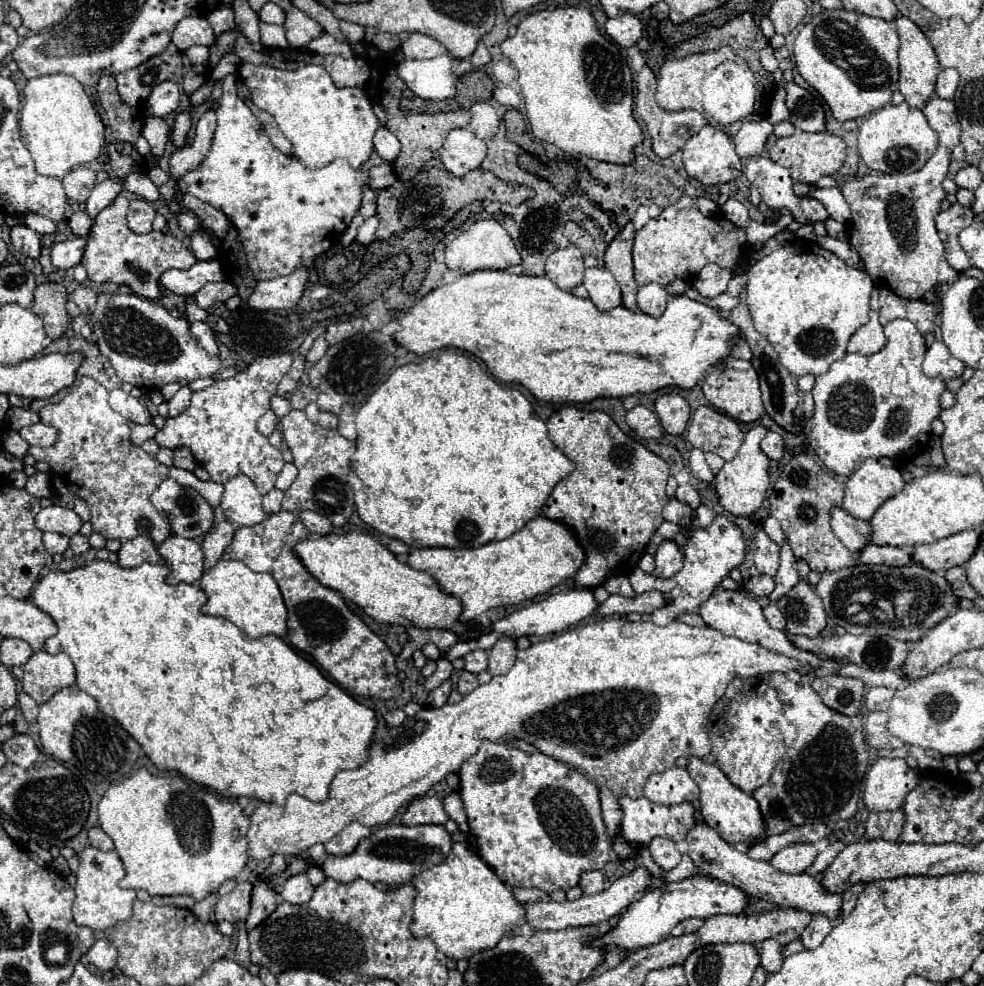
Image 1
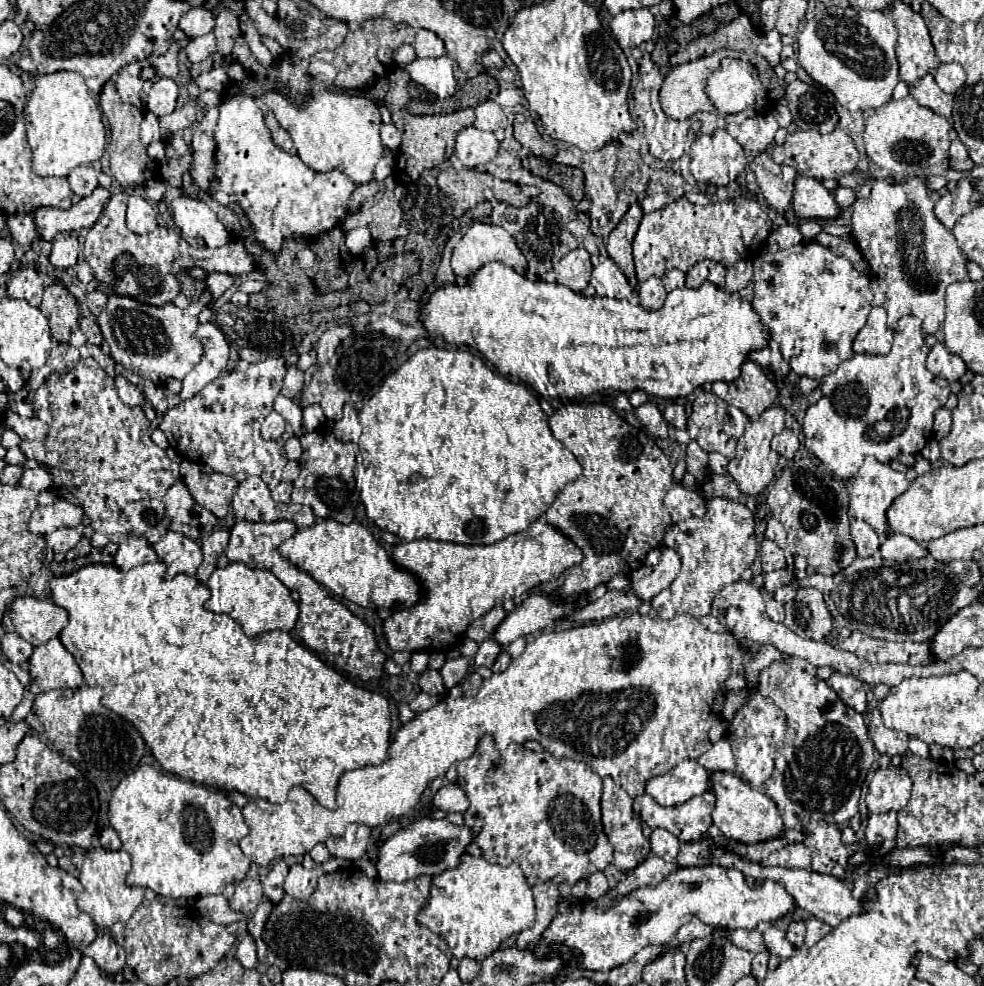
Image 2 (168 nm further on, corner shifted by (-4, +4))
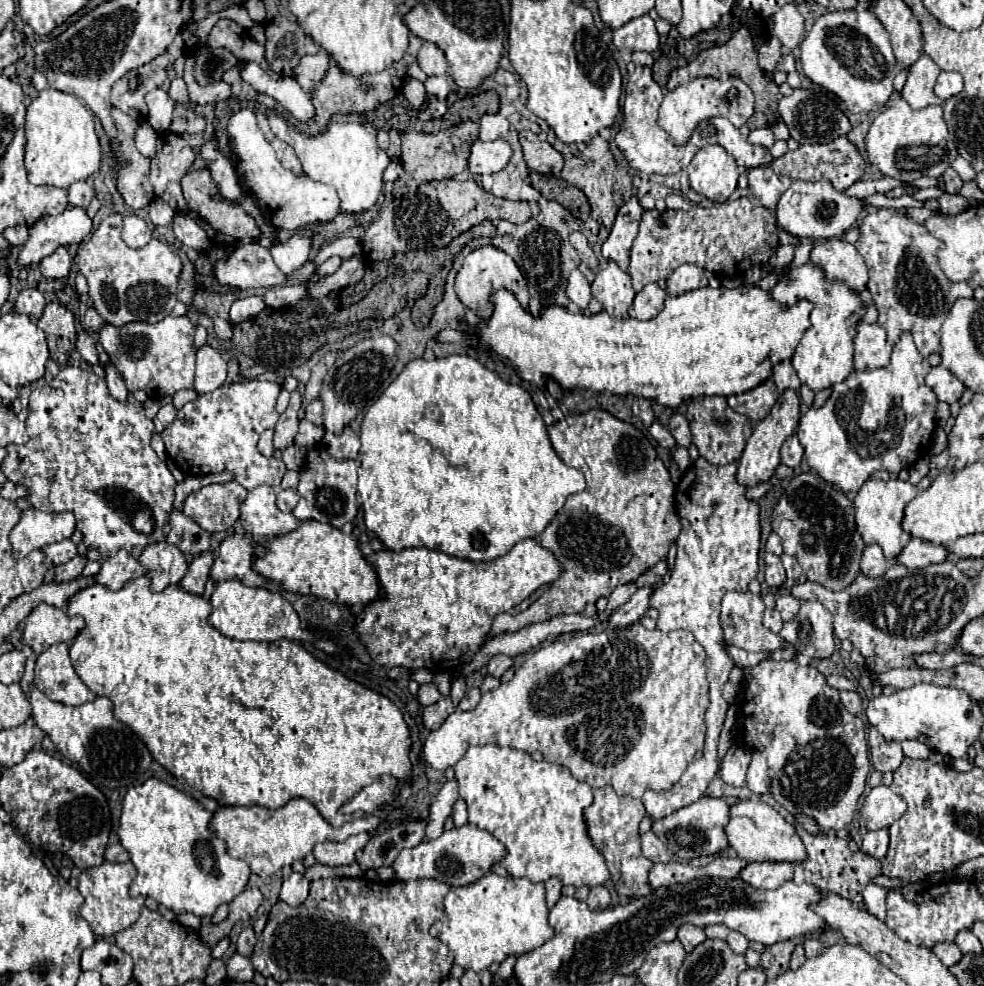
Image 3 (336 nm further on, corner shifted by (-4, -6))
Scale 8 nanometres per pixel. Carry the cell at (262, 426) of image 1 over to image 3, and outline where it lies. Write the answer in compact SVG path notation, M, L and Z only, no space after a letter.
M266 430L266 432L260 436L258 450L260 450L264 456L272 456L272 454L274 454L274 444L272 444L272 438L274 438L274 430Z

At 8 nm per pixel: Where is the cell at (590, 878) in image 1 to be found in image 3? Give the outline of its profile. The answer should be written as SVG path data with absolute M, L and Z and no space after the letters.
M596 886L596 888L590 888L590 894L586 898L586 904L594 910L600 910L600 908L606 908L610 906L610 892L604 888L604 886Z

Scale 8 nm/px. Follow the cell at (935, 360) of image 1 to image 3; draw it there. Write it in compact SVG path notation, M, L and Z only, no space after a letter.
M934 366L926 376L926 384L934 390L940 402L956 402L964 392L964 384L944 366Z

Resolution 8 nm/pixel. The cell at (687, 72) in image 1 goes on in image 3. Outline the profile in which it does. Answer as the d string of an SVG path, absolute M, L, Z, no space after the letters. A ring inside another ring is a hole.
M702 76L702 78L694 78L692 82L688 84L682 84L670 92L666 92L660 104L660 118L658 118L658 124L660 128L664 128L676 144L686 144L688 138L692 136L694 128L702 122L702 120L708 120L708 118L714 118L714 116L724 116L728 118L736 128L742 128L748 118L753 115L754 112L755 97L752 94L752 90L748 88L748 84L744 84L740 80L740 76L730 76L730 78L712 78L712 76ZM730 86L736 86L738 92L740 92L740 98L734 100L734 102L728 102L726 100L726 92Z

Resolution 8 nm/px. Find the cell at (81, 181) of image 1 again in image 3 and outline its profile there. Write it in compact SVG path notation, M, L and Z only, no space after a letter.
M74 182L68 188L68 202L70 206L80 206L80 208L88 208L90 200L94 198L94 188L88 182Z

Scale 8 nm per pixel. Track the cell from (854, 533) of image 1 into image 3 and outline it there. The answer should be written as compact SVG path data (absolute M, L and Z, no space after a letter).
M868 544L864 548L860 568L866 576L882 576L888 570L888 564L890 562L886 560L886 556L882 554L882 548L878 544Z

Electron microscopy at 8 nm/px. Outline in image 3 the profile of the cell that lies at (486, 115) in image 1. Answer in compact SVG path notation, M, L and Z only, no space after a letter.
M486 114L480 118L480 138L498 140L508 136L508 120L500 114Z

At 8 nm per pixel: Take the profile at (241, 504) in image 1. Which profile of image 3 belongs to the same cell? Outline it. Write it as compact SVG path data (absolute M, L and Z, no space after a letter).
M256 486L240 504L240 524L256 538L278 538L294 532L300 520L292 512L278 510L272 486Z

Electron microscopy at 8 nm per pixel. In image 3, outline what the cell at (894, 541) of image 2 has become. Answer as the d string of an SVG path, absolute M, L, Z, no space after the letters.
M910 538L910 542L898 554L896 562L914 570L914 568L926 568L930 564L942 562L946 560L946 556L948 556L948 550L944 546L936 546L918 538Z

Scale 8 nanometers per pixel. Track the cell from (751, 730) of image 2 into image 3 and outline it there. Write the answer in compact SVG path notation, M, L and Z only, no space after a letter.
M752 754L752 762L748 766L748 776L746 776L746 786L754 794L766 794L768 792L770 778L768 778L768 766L766 766L764 754Z

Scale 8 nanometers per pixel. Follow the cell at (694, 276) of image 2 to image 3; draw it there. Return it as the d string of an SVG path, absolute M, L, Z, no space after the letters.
M682 264L680 268L674 270L674 274L668 278L668 288L666 292L670 296L678 296L678 294L684 294L684 292L690 292L690 290L696 290L696 288L704 288L708 286L708 278L706 278L706 272L704 268L696 266L696 264Z

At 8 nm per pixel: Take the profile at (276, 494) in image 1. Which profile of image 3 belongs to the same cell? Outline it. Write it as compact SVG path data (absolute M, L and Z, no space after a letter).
M294 488L290 490L278 490L278 498L276 498L276 506L282 510L282 512L292 512L294 504L298 502L298 494Z

